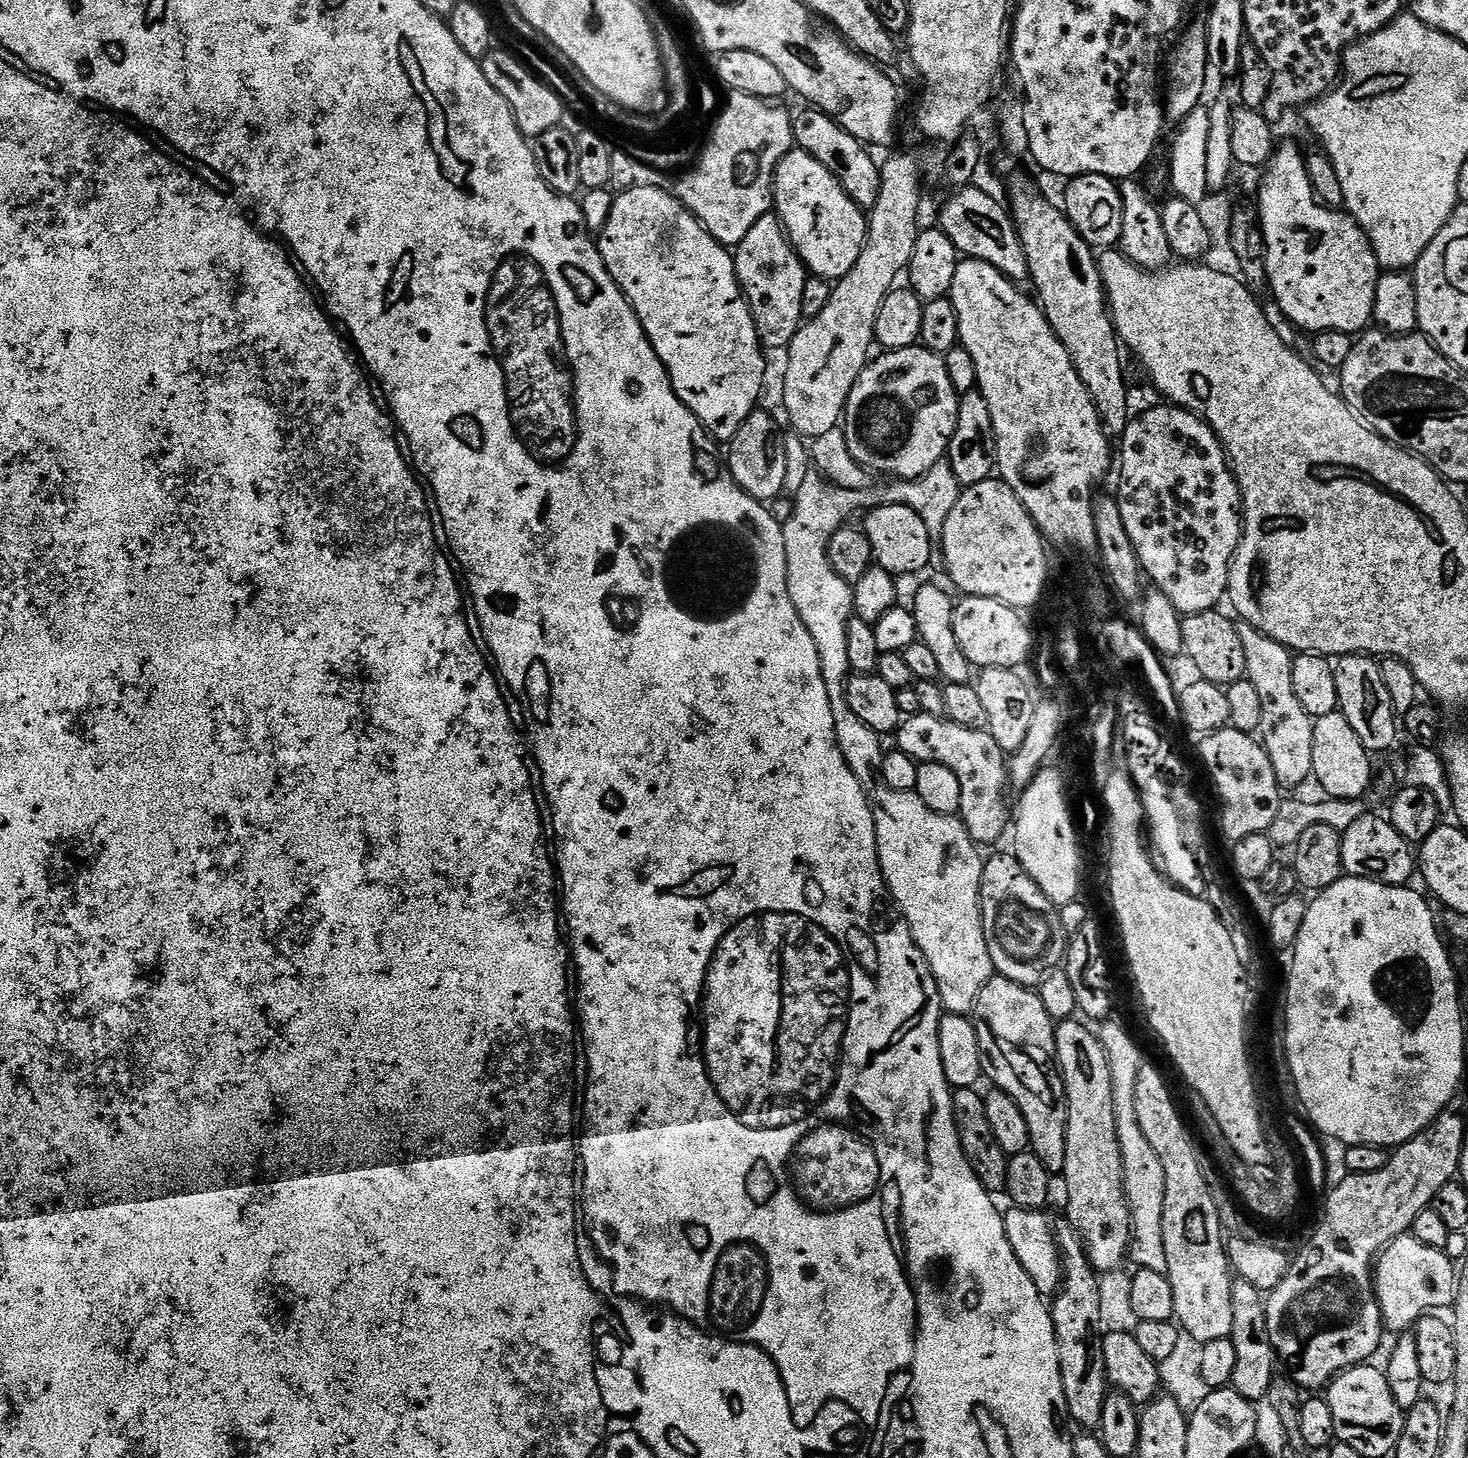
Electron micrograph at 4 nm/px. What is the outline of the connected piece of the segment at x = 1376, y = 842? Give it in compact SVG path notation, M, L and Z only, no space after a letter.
M1369 814L1352 822L1349 829L1342 833L1342 866L1345 873L1358 878L1366 878L1383 884L1404 886L1418 872L1418 856L1413 844L1392 825L1391 819L1384 820L1377 814Z

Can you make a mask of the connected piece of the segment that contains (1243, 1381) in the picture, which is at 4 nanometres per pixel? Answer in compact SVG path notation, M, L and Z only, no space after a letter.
M1236 1278L1232 1281L1232 1301L1234 1302L1234 1326L1230 1339L1234 1342L1234 1354L1238 1359L1234 1362L1234 1378L1230 1387L1238 1394L1242 1394L1242 1398L1253 1402L1264 1402L1268 1398L1270 1382L1278 1375L1278 1357L1270 1342L1270 1330L1266 1322L1266 1296L1254 1286L1250 1286L1250 1282Z

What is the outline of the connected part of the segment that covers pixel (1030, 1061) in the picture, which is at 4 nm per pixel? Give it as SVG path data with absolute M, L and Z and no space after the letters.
M996 974L990 982L986 982L982 994L978 994L974 1019L978 1042L985 1058L984 1071L987 1079L992 1079L999 1091L1010 1094L1010 1098L1018 1102L1018 1110L1022 1110L1026 1126L1030 1126L1030 1151L1041 1160L1042 1166L1046 1166L1050 1173L1063 1173L1066 1166L1068 1096L1064 1092L1064 1080L1060 1076L1056 1058L1056 1024L1050 1014L1046 1014L1046 1006L1042 1006L1039 995L1033 989Z

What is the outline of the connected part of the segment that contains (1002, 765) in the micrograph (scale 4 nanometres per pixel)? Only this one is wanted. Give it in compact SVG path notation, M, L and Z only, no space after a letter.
M920 712L907 717L901 723L898 729L899 736L899 751L905 752L922 764L938 762L942 766L950 766L950 770L958 774L958 782L962 782L962 806L959 815L975 844L978 846L996 844L1007 832L1009 835L1009 757L1002 750L1002 746L994 742L990 733L982 730L966 730L966 726L958 726L953 720Z

